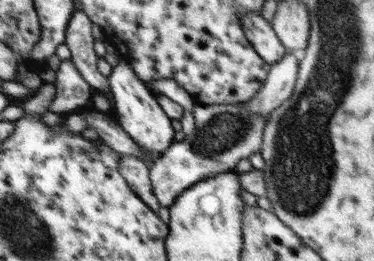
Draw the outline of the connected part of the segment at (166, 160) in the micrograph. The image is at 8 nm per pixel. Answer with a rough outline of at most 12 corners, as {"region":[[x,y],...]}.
{"region":[[197,104],[195,131],[150,165],[163,207],[261,153],[267,114]]}

